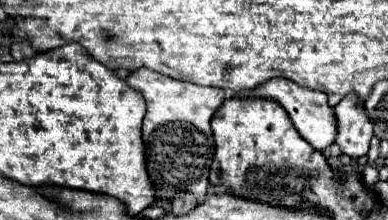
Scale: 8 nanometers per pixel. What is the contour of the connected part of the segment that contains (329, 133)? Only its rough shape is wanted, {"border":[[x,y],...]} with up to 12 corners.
{"border":[[284,77],[244,95],[280,103],[318,151],[336,139],[336,117],[322,91]]}

